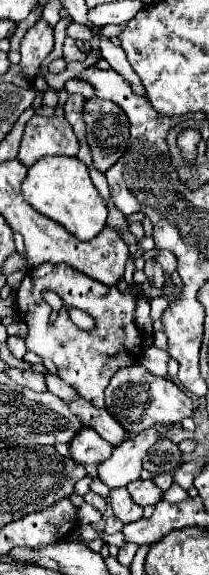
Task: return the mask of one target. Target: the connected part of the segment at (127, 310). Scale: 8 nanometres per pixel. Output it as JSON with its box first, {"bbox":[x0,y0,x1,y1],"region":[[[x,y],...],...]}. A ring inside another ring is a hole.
{"bbox":[17,264,141,408],"region":[[[41,264],[31,268],[17,292],[17,310],[19,316],[27,322],[29,332],[25,338],[27,350],[39,354],[41,358],[51,358],[59,370],[61,380],[73,386],[85,400],[93,402],[97,408],[105,408],[103,392],[109,386],[111,376],[121,366],[131,366],[141,356],[141,334],[135,326],[135,292],[141,292],[141,286],[127,290],[121,294],[115,286],[109,288],[79,270],[73,270],[67,264]],[[53,288],[55,294],[63,300],[63,308],[55,324],[49,324],[51,306],[43,300],[43,290]],[[79,308],[95,318],[95,328],[85,332],[77,328],[71,318],[69,310]]]}

